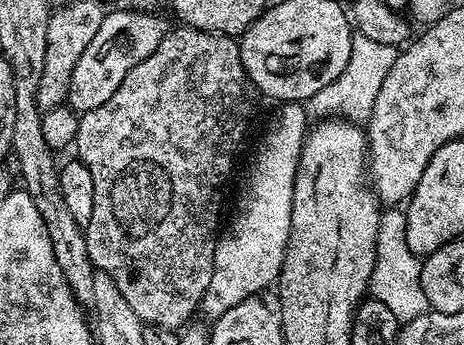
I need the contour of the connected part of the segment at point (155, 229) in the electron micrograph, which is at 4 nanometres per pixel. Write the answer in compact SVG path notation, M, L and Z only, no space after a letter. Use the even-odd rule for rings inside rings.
M187 27L169 28L165 33L162 43L158 43L158 47L154 51L154 55L150 55L146 59L142 59L142 63L138 63L130 71L130 75L126 75L126 79L122 79L122 83L118 87L118 91L114 91L114 95L110 95L110 99L106 99L106 103L102 103L102 107L94 107L94 111L83 114L80 118L80 126L76 132L74 149L77 149L79 160L86 163L86 167L90 167L90 175L94 178L94 215L90 215L90 223L86 226L86 236L88 238L88 250L90 251L90 259L93 266L101 273L108 273L110 279L114 279L114 283L122 295L126 298L126 303L130 303L130 307L134 311L134 315L138 315L138 319L143 321L145 326L161 325L164 329L176 329L187 326L193 320L192 312L195 314L200 306L200 300L204 297L206 287L210 287L210 275L214 271L214 251L216 250L216 242L220 229L220 212L224 209L224 188L228 185L228 180L232 177L232 160L236 157L236 152L240 149L240 144L244 141L244 136L248 133L248 124L252 121L252 93L253 86L248 80L248 72L244 70L244 64L240 58L239 44L231 36L222 33L207 33L201 29L190 29Z

